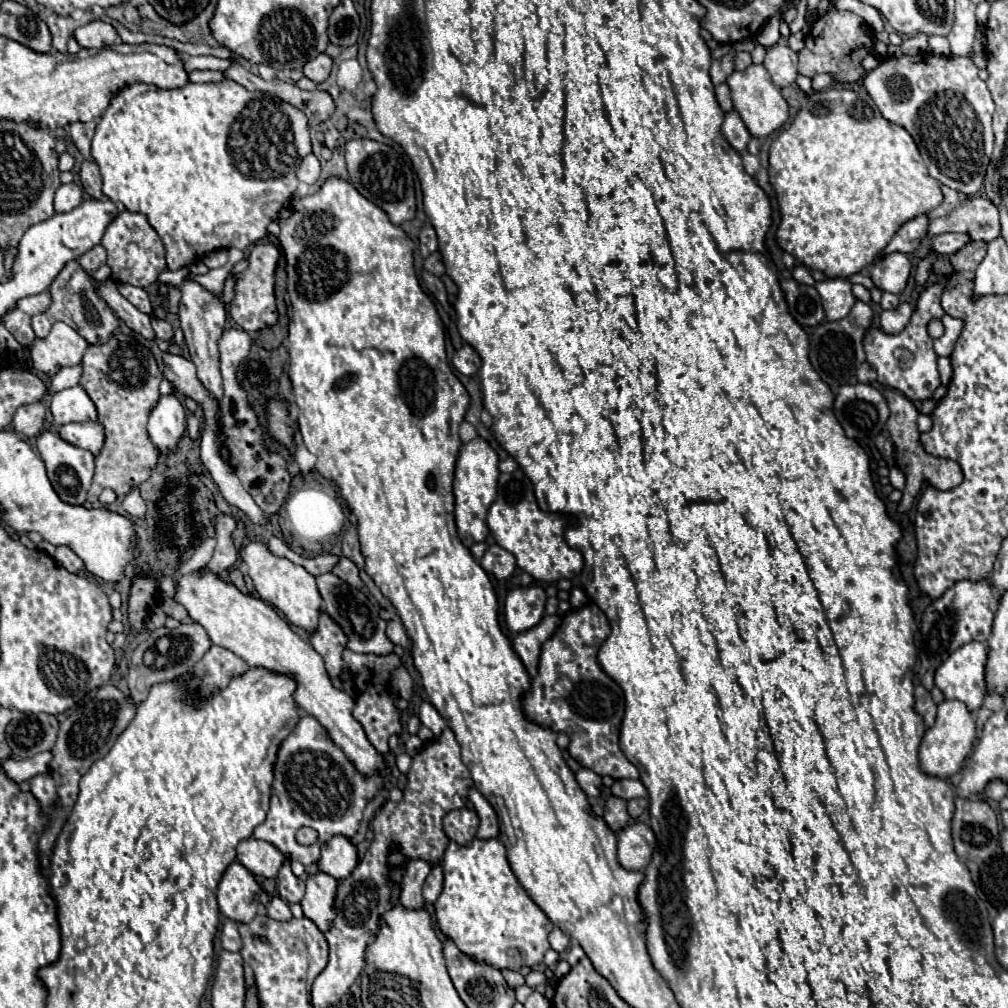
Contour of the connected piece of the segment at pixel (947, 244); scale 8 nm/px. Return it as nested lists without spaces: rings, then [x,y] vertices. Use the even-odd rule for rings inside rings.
[[[944,233],[932,239],[932,249],[940,255],[952,255],[970,241],[968,233]]]

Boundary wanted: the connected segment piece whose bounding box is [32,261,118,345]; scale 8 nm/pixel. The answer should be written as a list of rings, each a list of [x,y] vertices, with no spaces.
[[[68,261],[64,265],[64,269],[52,281],[50,293],[52,293],[52,305],[44,313],[32,317],[32,329],[34,329],[36,337],[46,337],[50,327],[56,321],[64,321],[66,325],[76,329],[88,343],[102,345],[102,343],[106,343],[110,339],[110,335],[118,327],[116,313],[98,297],[90,275],[80,267],[78,261]]]

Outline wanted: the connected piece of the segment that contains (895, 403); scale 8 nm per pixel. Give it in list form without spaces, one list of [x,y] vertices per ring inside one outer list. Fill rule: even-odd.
[[[884,389],[884,399],[888,401],[888,407],[890,407],[890,417],[888,417],[888,425],[886,429],[890,431],[890,437],[894,441],[894,447],[896,447],[896,463],[898,463],[898,469],[904,473],[906,477],[906,487],[902,491],[902,501],[898,503],[898,511],[900,513],[908,513],[914,499],[918,497],[920,489],[922,489],[922,483],[930,483],[942,491],[946,489],[954,489],[956,485],[962,483],[962,471],[960,471],[960,465],[950,461],[950,459],[938,459],[938,457],[932,457],[928,455],[922,445],[920,445],[920,433],[918,433],[918,427],[916,427],[916,419],[918,419],[918,409],[914,407],[912,401],[908,401],[900,391],[896,389]]]

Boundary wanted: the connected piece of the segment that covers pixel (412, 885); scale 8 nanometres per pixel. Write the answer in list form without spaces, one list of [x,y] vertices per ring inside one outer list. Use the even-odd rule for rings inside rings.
[[[412,859],[406,867],[406,875],[402,881],[402,905],[408,909],[420,909],[424,903],[422,897],[422,885],[426,875],[430,873],[430,865],[428,861],[420,861],[420,859]]]

